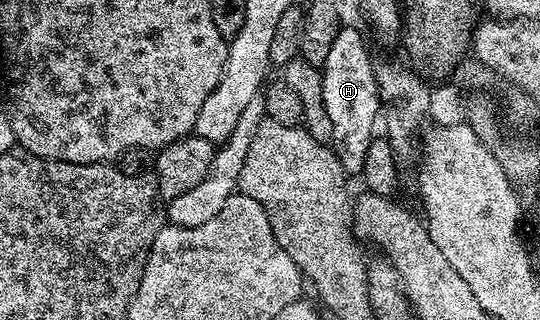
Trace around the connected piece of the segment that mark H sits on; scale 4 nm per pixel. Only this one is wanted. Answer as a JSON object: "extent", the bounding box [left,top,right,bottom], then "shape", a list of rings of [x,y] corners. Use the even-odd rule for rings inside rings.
{"extent":[322,27,382,174],"shape":[[[342,27],[338,31],[338,39],[334,39],[330,55],[326,55],[322,72],[322,97],[326,103],[326,115],[330,115],[332,124],[330,144],[335,149],[345,174],[363,174],[366,151],[377,132],[376,123],[378,127],[382,104],[378,83],[375,81],[374,57],[368,54],[368,45],[358,30]]]}

